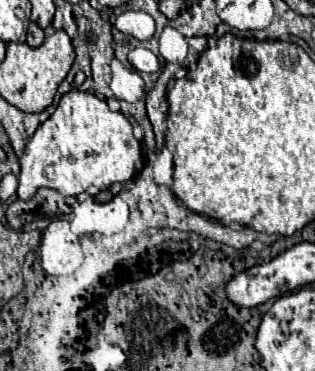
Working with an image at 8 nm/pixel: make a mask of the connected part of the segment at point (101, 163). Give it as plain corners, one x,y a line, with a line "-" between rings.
70,91
26,143
24,155
20,157
22,171
16,193
20,199
30,201
40,187
50,187
74,197
84,193
90,185
108,189
112,183
134,177
140,155
140,143
132,133
132,123
120,111
112,113
106,101
94,93

